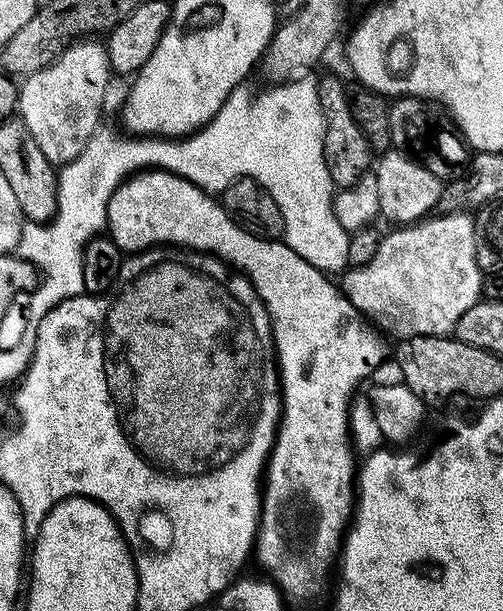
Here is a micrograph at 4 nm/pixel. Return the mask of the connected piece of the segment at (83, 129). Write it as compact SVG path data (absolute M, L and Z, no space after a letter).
M80 38L69 44L63 54L53 64L47 64L42 70L30 72L23 77L18 88L18 116L23 120L30 138L38 142L38 150L54 166L63 166L80 155L88 139L101 127L100 107L104 104L104 95L108 92L108 50L103 43L89 38Z

